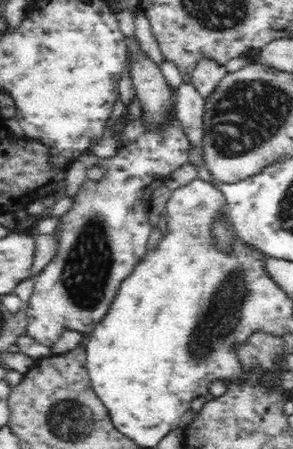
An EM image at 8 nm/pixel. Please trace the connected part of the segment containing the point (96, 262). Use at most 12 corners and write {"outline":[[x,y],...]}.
{"outline":[[125,107],[24,305],[52,347],[91,333],[148,250],[150,196],[188,162],[175,107]]}

